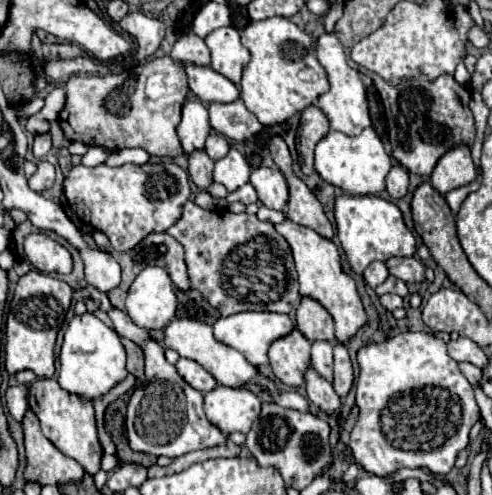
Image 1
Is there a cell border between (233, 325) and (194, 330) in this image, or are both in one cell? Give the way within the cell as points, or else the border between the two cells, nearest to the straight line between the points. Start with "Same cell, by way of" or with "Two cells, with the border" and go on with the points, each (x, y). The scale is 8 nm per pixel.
Two cells, with the border (213, 325), (214, 336), (218, 342), (227, 344), (241, 352), (244, 358), (258, 369)

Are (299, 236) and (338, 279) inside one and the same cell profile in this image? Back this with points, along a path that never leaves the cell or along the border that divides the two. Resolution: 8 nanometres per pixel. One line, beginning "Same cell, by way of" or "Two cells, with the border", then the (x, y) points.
Same cell, by way of (308, 254)

